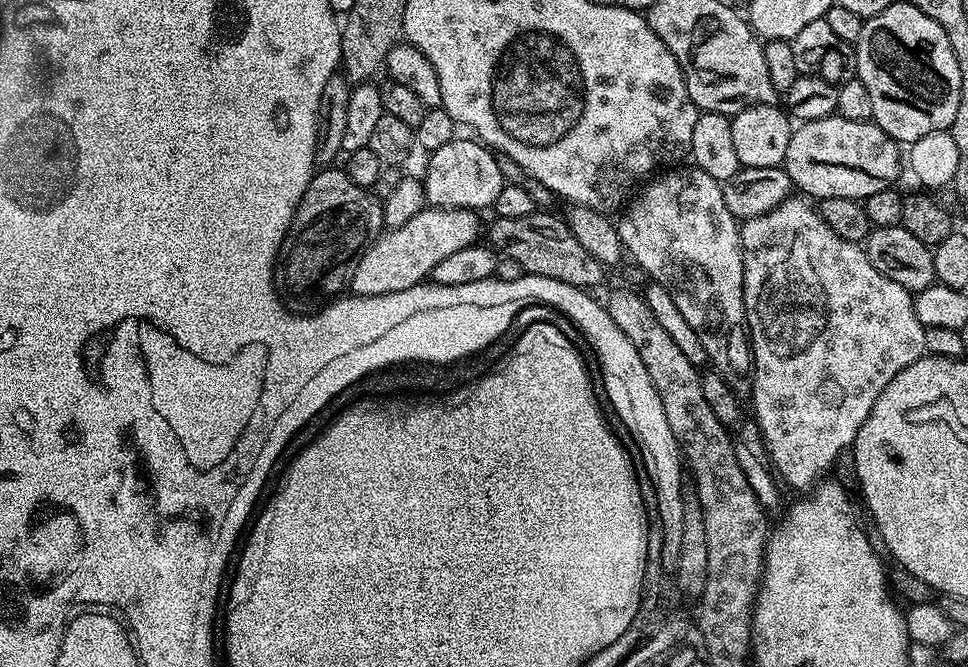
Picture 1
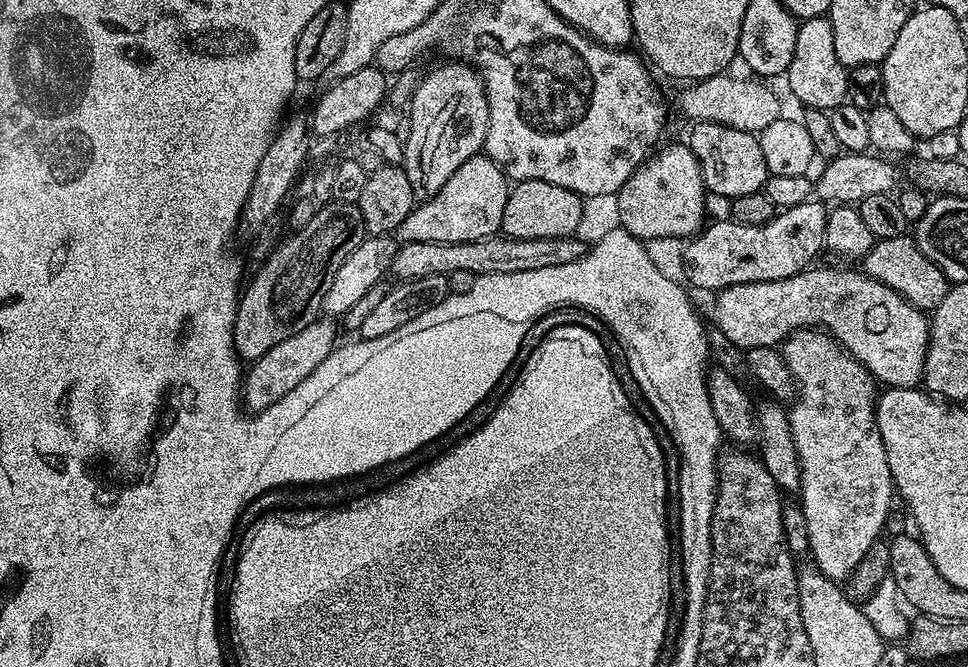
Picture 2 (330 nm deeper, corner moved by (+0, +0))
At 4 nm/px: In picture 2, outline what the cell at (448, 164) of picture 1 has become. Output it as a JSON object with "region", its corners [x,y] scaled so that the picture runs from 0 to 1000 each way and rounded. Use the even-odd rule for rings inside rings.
{"region":[[[503,232],[488,234],[469,261],[465,261],[461,279],[442,300],[426,313],[419,324],[415,349],[418,361],[452,363],[454,366],[476,366],[490,363],[490,357],[502,357],[517,348],[519,315],[523,315],[523,297],[527,271],[521,256]]]}

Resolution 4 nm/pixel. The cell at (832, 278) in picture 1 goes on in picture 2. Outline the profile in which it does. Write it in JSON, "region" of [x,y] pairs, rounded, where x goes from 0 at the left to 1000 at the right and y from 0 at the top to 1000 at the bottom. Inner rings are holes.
{"region":[[[847,495],[819,498],[809,511],[808,532],[824,589],[813,619],[820,669],[824,669],[824,693],[829,699],[824,754],[833,771],[833,795],[837,795],[837,834],[844,840],[842,844],[849,862],[871,873],[904,819],[917,780],[921,744],[924,750],[915,669],[911,669],[911,651],[905,631],[907,576],[888,541],[876,532],[858,504]]]}

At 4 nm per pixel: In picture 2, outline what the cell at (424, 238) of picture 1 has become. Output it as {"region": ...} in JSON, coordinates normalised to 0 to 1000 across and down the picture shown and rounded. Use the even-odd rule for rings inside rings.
{"region":[[[327,477],[320,483],[320,489],[315,489],[313,495],[308,495],[308,501],[300,501],[300,507],[294,507],[292,513],[287,513],[280,525],[275,525],[271,537],[259,541],[257,555],[250,570],[250,606],[257,619],[263,621],[274,618],[287,597],[300,591],[308,573],[320,567],[333,543],[348,520],[347,510],[348,481],[343,477]],[[257,612],[257,613],[256,613]]]}

